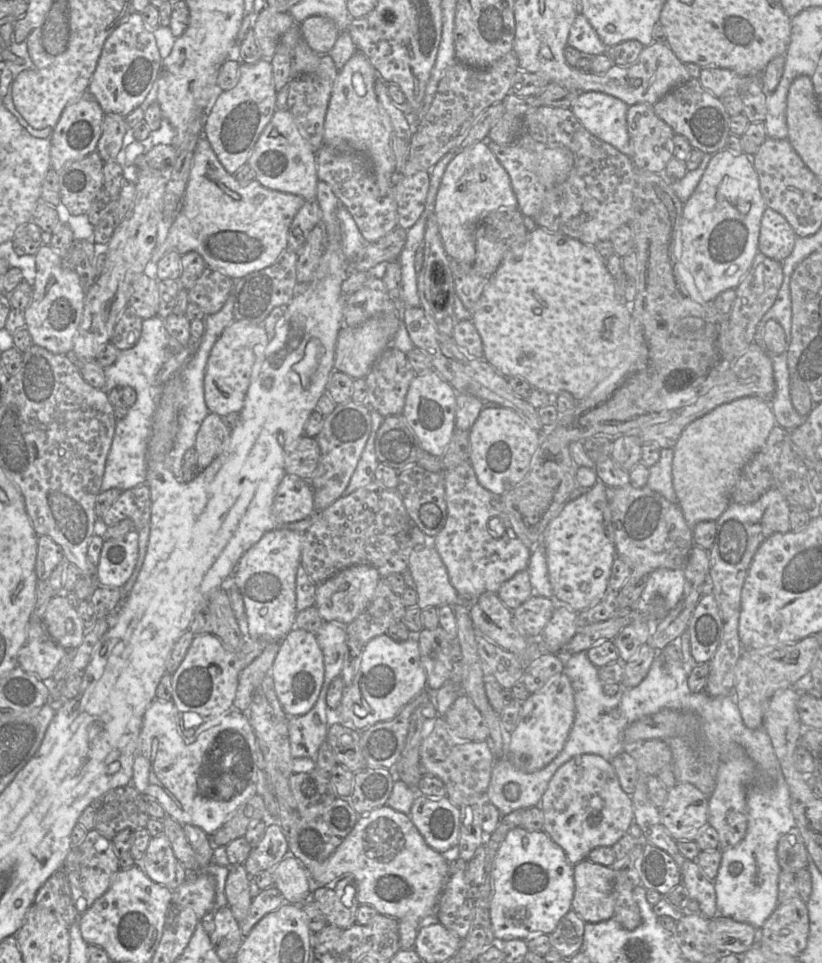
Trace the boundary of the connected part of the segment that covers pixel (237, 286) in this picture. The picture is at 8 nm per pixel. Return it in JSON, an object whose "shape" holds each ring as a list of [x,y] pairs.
{"shape":[[[287,248],[271,266],[234,280],[233,314],[235,320],[262,324],[270,312],[278,306],[287,306],[296,295],[298,254]]]}

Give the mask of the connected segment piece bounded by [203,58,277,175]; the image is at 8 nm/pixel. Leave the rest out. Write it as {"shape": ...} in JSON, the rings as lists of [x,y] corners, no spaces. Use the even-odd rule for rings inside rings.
{"shape":[[[261,58],[253,64],[241,62],[237,85],[217,97],[203,128],[203,136],[208,139],[218,160],[229,174],[235,175],[248,162],[261,133],[277,110],[276,100],[277,91],[270,59]]]}

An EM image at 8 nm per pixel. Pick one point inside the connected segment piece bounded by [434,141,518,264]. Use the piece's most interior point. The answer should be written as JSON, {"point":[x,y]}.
{"point":[474,183]}

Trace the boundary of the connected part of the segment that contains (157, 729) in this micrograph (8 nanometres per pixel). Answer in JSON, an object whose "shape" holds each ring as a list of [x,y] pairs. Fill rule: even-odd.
{"shape":[[[155,699],[146,709],[139,735],[138,749],[133,763],[132,785],[141,795],[147,795],[154,798],[164,808],[166,815],[175,819],[181,825],[191,824],[201,828],[209,836],[214,834],[223,824],[227,822],[241,804],[254,794],[257,794],[257,772],[257,739],[246,713],[243,713],[235,708],[231,708],[218,717],[202,723],[193,735],[183,736],[178,725],[178,711],[172,700],[161,701]],[[229,728],[237,730],[243,736],[241,737],[241,744],[237,744],[234,740],[234,749],[214,748],[214,742],[212,742],[212,740],[215,735]]]}

